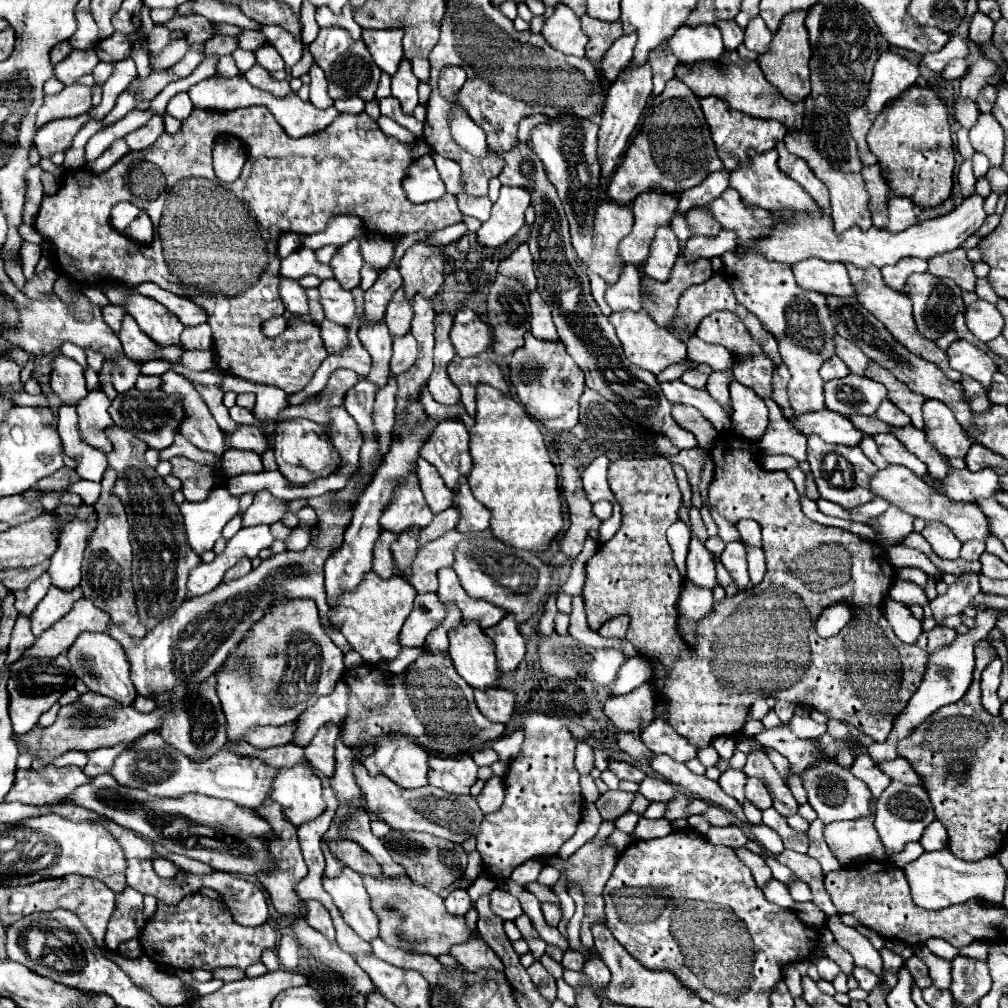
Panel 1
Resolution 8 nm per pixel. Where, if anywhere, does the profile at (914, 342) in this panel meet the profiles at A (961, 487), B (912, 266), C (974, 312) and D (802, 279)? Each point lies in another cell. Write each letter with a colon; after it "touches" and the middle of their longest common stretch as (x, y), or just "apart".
A: apart
B: touches (886, 283)
C: apart
D: touches (850, 280)

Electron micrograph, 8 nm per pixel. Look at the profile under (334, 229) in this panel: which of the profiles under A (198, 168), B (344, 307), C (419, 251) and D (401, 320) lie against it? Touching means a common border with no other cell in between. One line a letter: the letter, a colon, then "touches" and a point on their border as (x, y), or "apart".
A: touches (339, 215)
B: apart
C: apart
D: apart

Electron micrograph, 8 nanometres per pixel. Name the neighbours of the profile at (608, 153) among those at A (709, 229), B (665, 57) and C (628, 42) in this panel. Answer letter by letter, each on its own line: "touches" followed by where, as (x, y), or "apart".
A: apart
B: touches (651, 77)
C: touches (620, 72)

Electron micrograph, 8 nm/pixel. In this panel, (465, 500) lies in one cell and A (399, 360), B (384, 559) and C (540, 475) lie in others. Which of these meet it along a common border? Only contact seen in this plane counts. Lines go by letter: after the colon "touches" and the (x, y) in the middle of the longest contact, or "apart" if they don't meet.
A: apart
B: apart
C: touches (479, 501)

